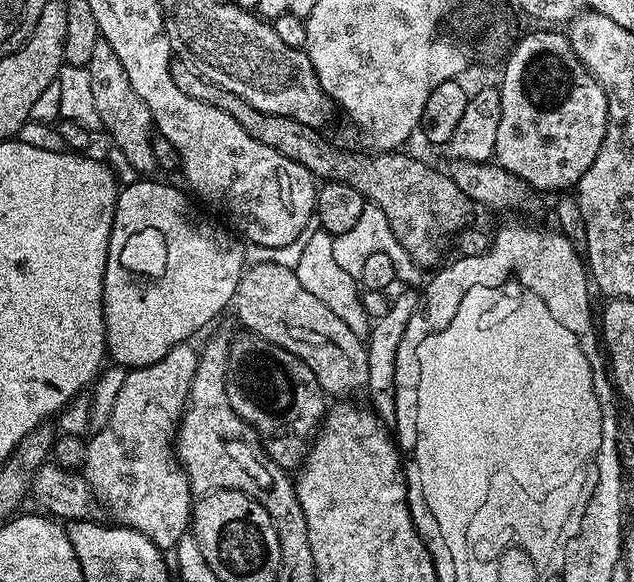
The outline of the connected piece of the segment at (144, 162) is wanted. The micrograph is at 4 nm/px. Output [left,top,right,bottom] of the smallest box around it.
[87,41,158,173]

